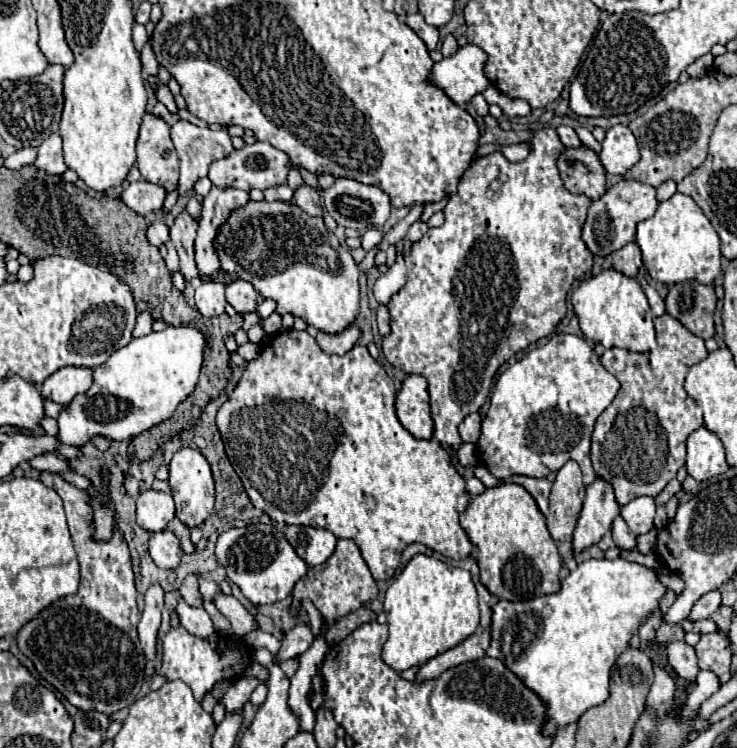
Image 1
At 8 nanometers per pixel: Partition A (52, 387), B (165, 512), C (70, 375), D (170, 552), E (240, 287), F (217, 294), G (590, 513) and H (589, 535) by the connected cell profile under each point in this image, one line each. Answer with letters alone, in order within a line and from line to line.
A C
B
D
E
F
G H

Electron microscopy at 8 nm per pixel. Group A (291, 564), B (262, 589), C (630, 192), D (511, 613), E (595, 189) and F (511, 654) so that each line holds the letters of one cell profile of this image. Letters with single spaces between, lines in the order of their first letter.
A B
C
D F
E

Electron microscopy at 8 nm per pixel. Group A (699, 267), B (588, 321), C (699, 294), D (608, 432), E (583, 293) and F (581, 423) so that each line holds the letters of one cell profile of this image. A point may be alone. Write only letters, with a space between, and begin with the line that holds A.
A
B E
C
D
F

